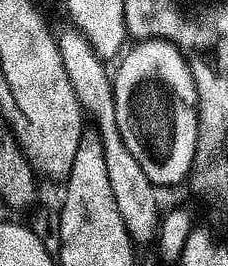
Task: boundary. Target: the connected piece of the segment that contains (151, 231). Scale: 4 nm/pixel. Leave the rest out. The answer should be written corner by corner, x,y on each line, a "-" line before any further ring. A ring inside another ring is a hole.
69,29
60,33
58,40
66,71
69,75
69,83
75,89
75,95
79,99
83,110
96,119
96,127
102,138
105,149
105,160
108,164
109,180
112,183
112,191
116,196
116,203
120,207
125,225
129,230
132,240
137,244
152,240
157,236
159,224
162,219
162,210
158,207
157,188
141,169
140,163
131,151
126,138
122,134
118,119
116,97
111,72
108,73
107,64
99,58
92,49
86,36
77,29

